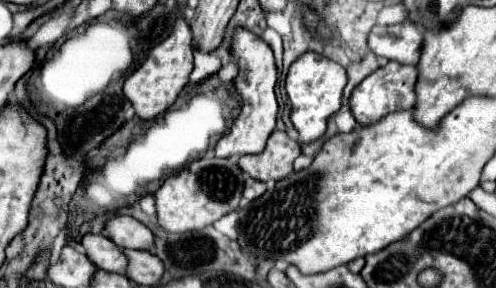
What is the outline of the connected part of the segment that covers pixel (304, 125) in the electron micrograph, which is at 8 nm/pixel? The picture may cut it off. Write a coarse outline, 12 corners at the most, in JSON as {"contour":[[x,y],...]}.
{"contour":[[303,53],[287,73],[291,121],[303,143],[339,111],[347,75]]}

